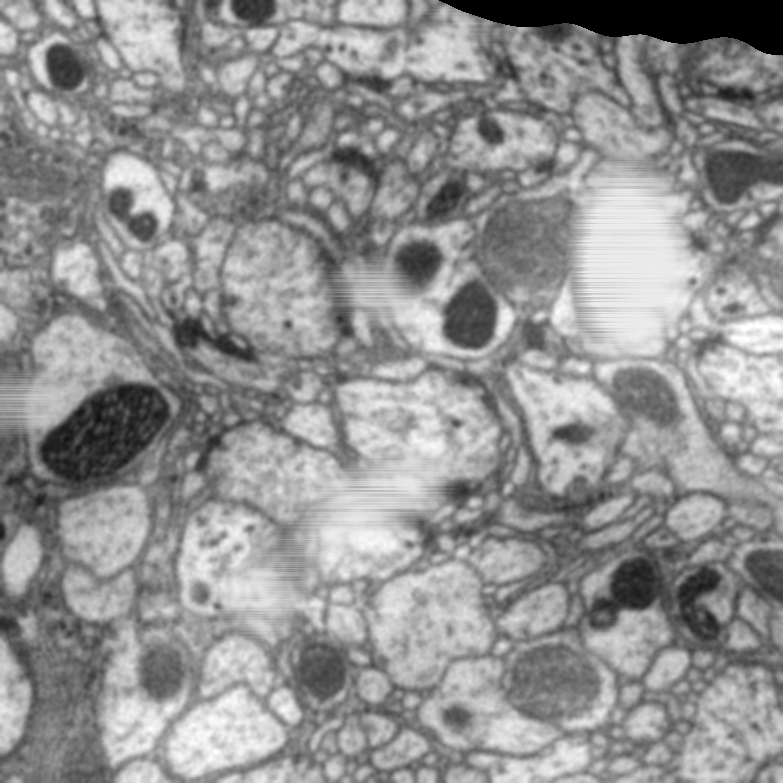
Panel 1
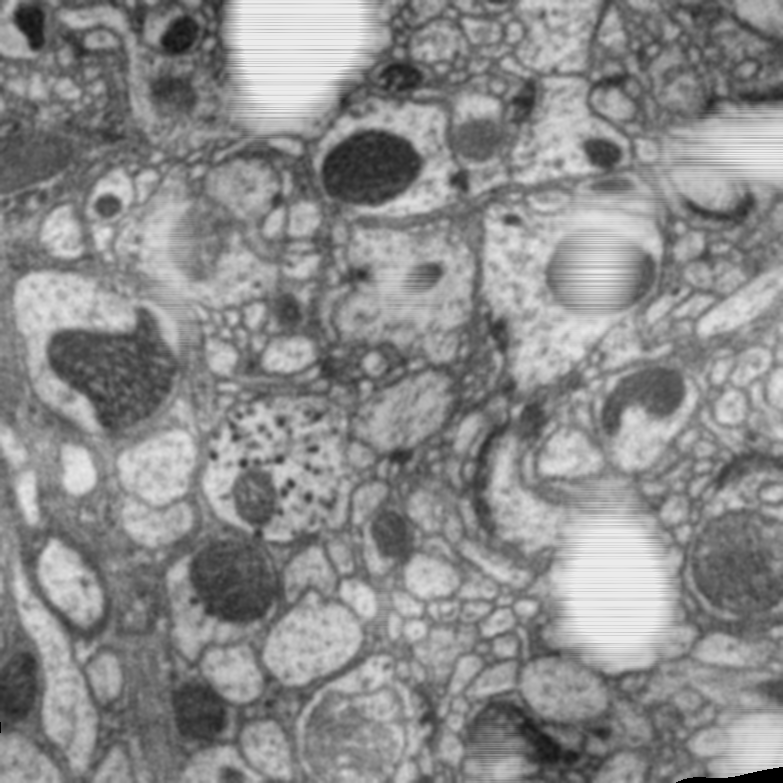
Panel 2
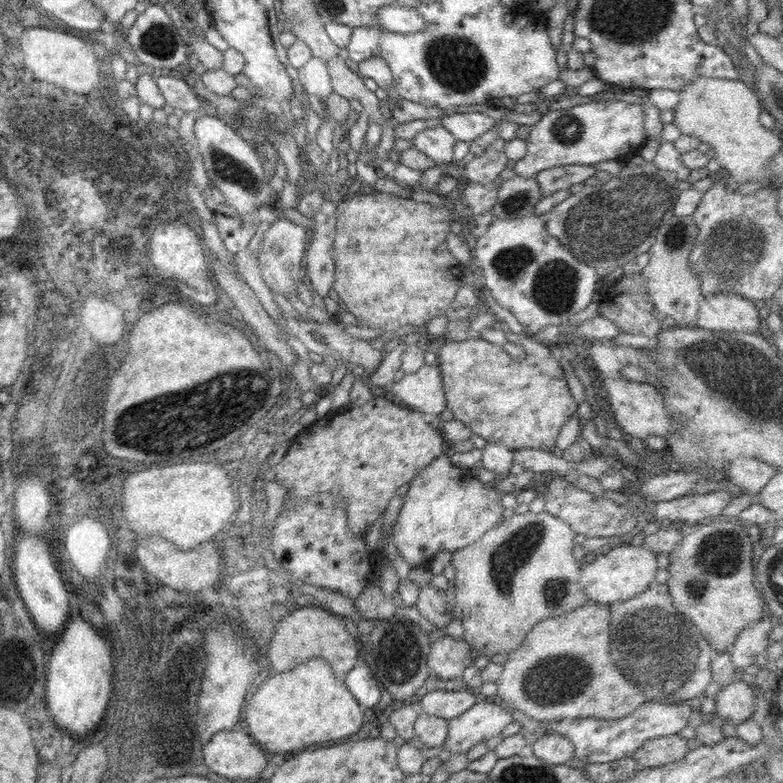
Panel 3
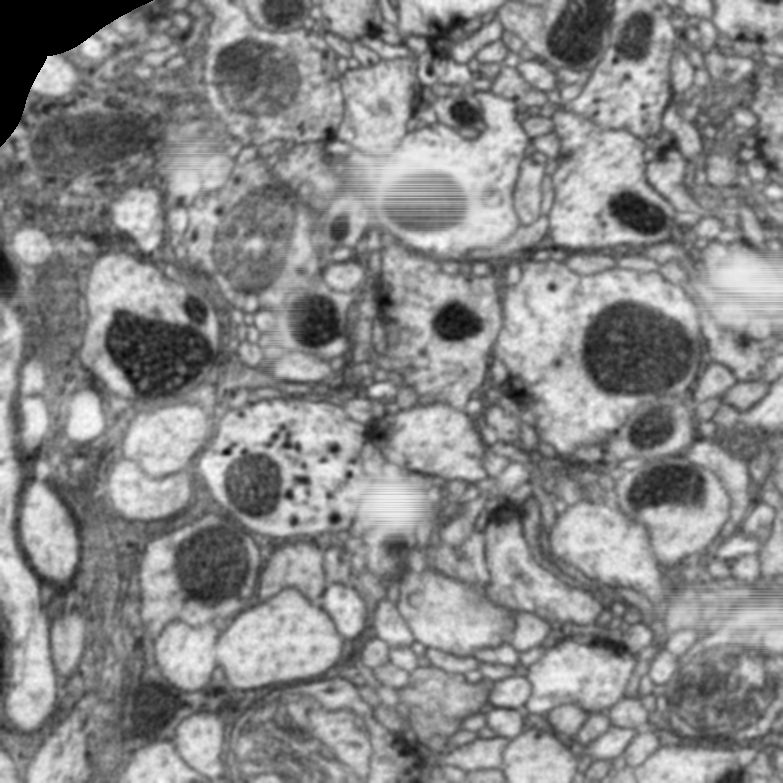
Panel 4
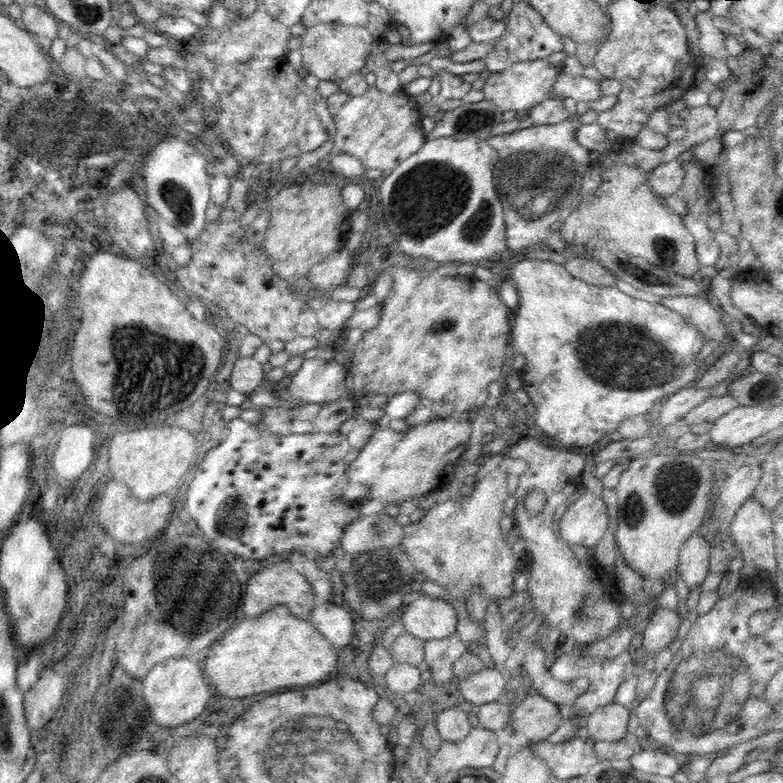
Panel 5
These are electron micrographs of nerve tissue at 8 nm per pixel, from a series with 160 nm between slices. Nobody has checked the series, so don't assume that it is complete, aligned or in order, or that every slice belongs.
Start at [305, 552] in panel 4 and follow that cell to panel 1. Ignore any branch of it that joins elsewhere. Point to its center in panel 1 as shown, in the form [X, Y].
[236, 659]

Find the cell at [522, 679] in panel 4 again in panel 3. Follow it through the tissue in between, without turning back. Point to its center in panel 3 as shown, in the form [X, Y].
[482, 723]

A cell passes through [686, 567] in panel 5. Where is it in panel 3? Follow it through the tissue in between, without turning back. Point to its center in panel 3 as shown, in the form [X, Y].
[750, 647]

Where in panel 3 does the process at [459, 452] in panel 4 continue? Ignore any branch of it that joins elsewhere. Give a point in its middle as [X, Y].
[440, 508]

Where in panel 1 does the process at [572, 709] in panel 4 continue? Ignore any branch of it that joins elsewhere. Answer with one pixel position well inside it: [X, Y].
[460, 782]

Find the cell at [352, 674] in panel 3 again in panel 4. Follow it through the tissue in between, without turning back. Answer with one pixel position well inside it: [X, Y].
[344, 606]

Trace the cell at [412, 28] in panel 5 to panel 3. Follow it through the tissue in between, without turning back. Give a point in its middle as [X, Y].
[396, 20]

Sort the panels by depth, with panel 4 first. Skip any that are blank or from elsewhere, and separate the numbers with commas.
4, 2, 5, 1, 3

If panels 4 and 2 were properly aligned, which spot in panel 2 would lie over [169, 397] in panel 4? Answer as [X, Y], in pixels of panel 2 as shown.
[145, 413]

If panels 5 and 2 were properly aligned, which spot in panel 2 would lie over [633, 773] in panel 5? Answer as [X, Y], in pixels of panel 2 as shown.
[701, 664]

